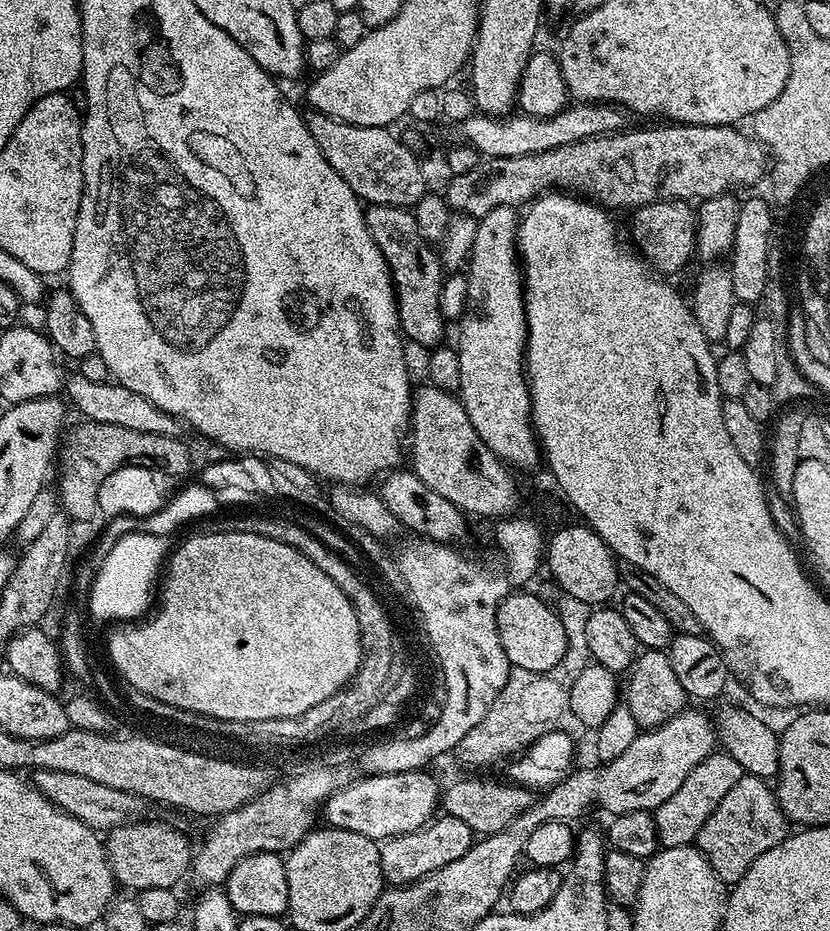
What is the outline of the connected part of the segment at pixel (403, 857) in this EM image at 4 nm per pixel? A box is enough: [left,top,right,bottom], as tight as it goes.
[379,815,474,885]

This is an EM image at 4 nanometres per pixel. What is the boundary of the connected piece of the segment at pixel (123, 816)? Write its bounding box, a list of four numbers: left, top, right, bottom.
[34,770,146,830]

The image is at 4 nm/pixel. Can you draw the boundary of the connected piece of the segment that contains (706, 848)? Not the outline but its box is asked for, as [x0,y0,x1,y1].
[694,775,790,886]

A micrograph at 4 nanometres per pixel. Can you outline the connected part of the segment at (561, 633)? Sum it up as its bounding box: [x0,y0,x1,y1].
[496,590,568,672]

